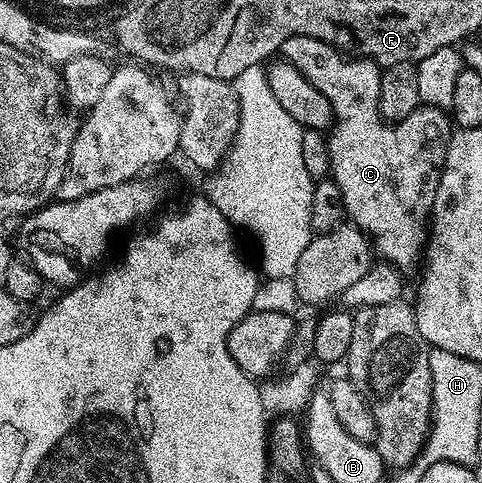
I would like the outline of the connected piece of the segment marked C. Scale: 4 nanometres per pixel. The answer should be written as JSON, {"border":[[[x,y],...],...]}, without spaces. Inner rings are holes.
{"border":[[[314,37],[287,39],[287,43],[281,45],[279,53],[284,60],[301,71],[307,82],[317,91],[321,91],[331,103],[333,123],[327,133],[329,172],[332,181],[339,183],[339,191],[343,191],[346,218],[365,232],[374,254],[382,262],[408,271],[416,261],[418,264],[422,260],[425,243],[429,240],[429,226],[435,195],[441,182],[441,169],[445,165],[449,139],[455,132],[450,114],[446,110],[436,109],[433,105],[421,105],[401,121],[390,123],[380,113],[382,66],[376,65],[368,57],[346,55],[337,46]]]}

